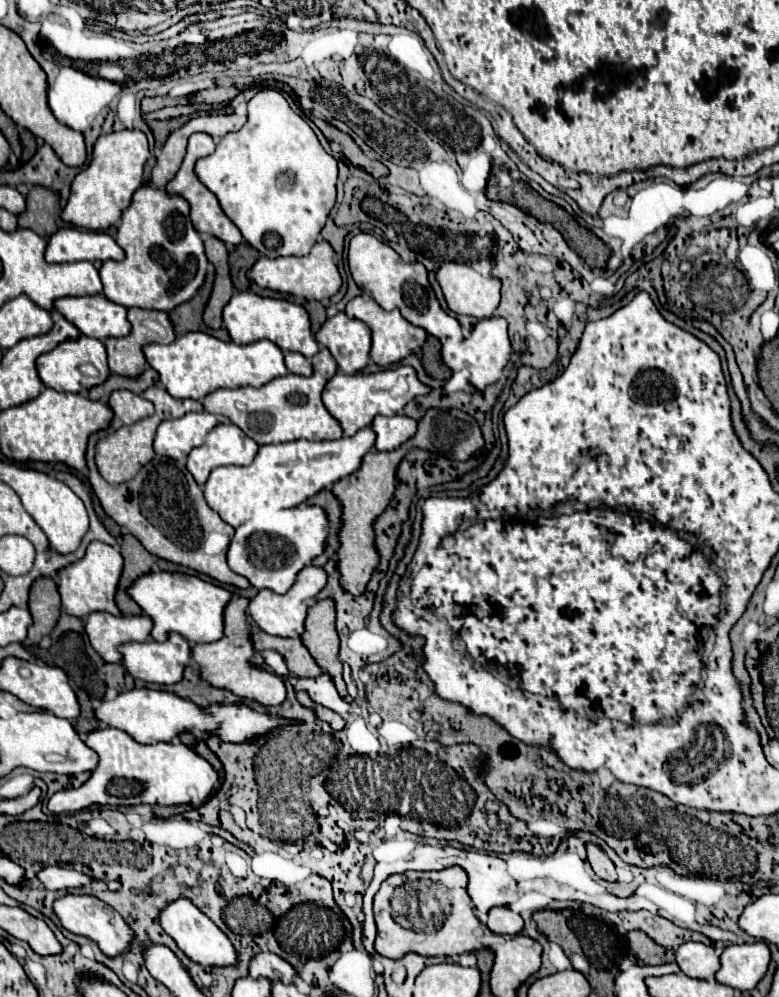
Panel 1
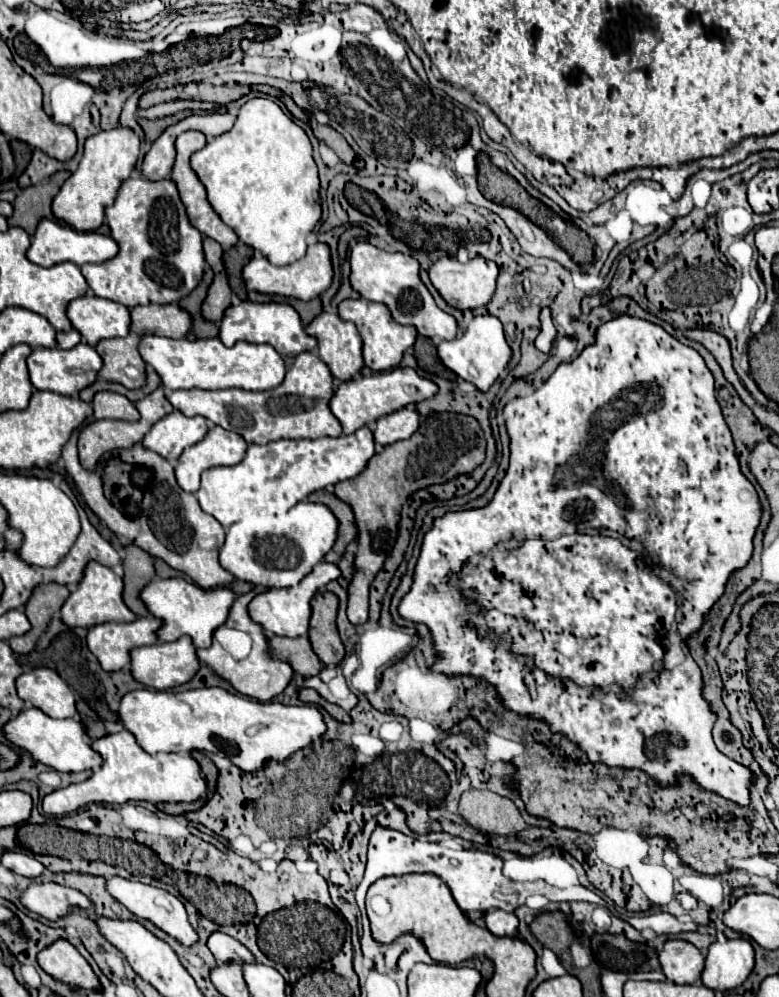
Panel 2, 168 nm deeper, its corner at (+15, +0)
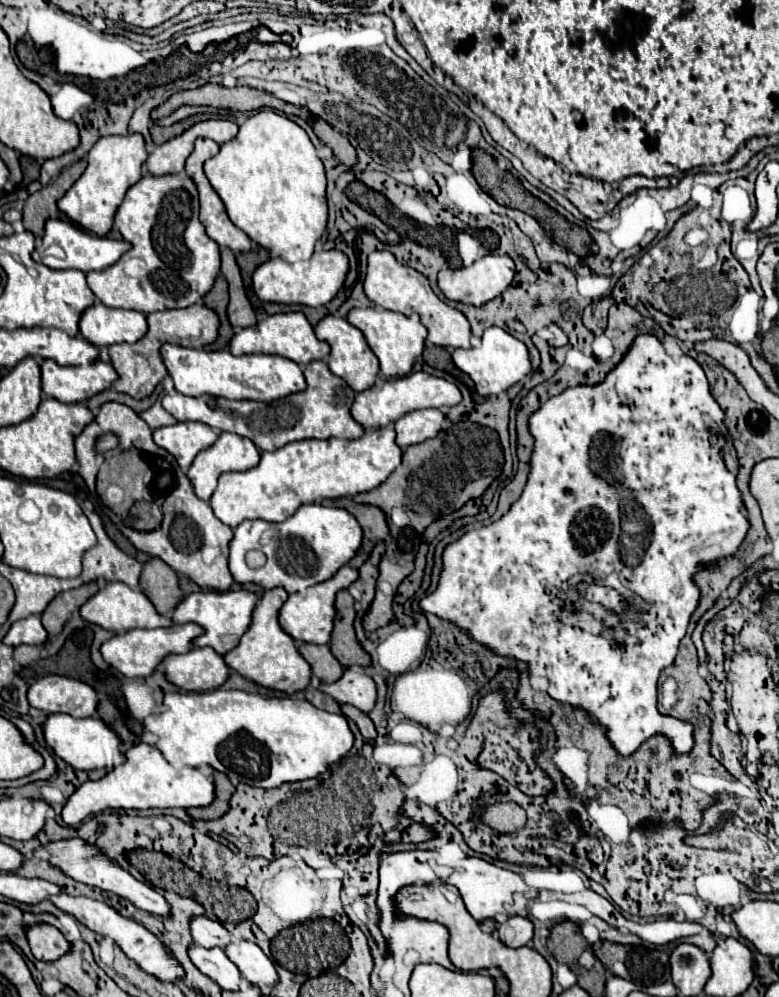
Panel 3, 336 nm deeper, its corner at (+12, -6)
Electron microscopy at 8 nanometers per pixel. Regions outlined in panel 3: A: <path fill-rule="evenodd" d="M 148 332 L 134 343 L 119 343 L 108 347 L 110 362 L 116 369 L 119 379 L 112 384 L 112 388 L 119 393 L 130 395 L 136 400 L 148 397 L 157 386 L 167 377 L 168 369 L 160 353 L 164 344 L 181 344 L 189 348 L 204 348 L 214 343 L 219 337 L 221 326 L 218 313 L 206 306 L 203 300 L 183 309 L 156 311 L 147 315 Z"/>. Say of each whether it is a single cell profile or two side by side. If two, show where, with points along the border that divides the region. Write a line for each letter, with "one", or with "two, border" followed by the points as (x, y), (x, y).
A: one

